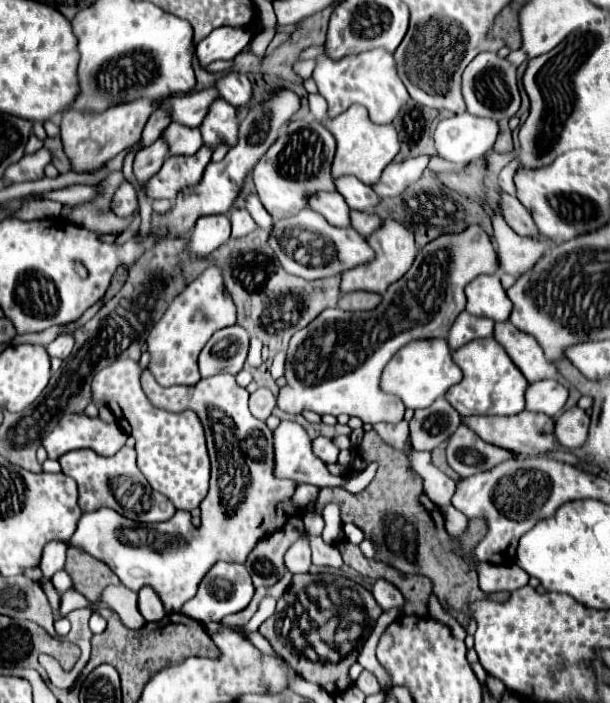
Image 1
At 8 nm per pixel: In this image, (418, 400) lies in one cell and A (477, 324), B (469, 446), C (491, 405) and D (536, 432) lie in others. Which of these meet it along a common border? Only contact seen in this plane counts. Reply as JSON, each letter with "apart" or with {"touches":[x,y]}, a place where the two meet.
{"A":{"touches":[447,344]},"B":"apart","C":{"touches":[461,373]},"D":"apart"}

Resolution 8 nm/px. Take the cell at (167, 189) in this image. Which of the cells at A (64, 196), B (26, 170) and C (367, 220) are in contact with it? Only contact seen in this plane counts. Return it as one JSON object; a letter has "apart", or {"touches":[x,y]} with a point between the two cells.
{"A":"apart","B":"apart","C":"apart"}

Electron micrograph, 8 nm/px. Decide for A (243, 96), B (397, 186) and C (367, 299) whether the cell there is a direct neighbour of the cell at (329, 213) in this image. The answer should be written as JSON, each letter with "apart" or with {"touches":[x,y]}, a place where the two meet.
{"A":"apart","B":"apart","C":"apart"}

